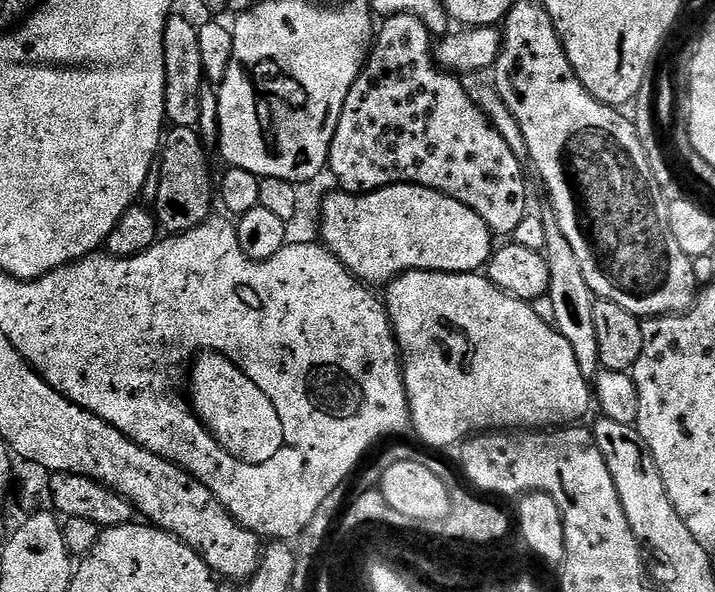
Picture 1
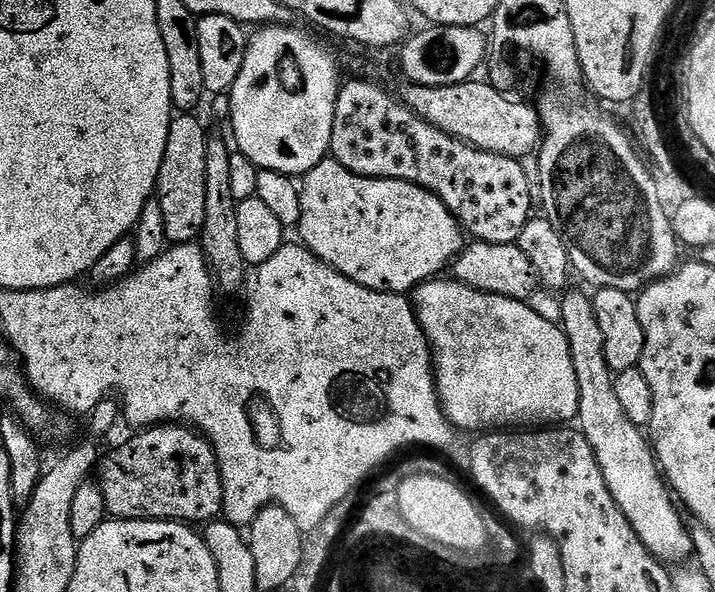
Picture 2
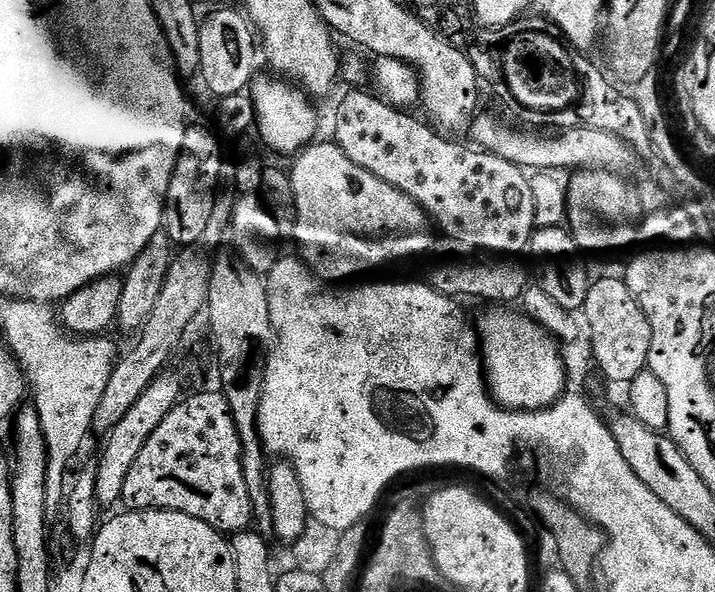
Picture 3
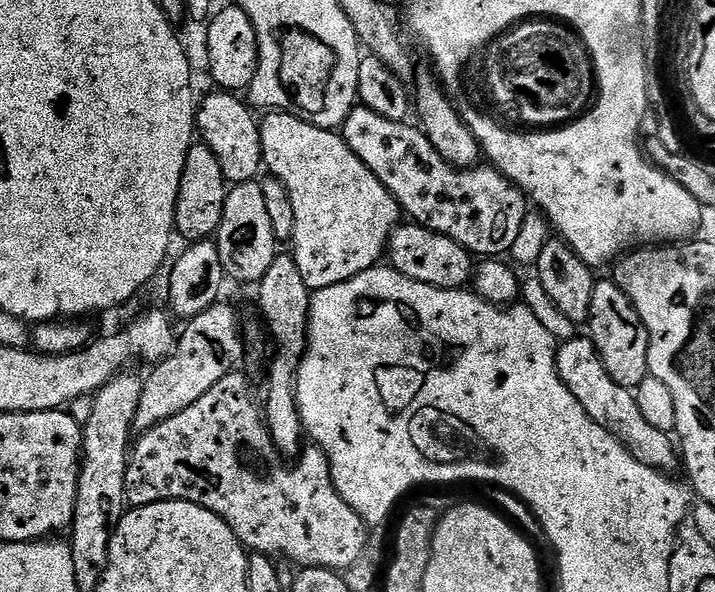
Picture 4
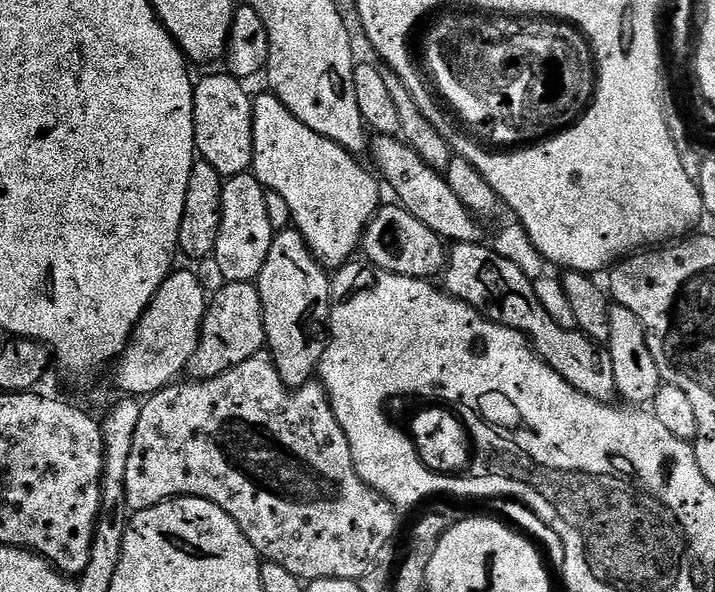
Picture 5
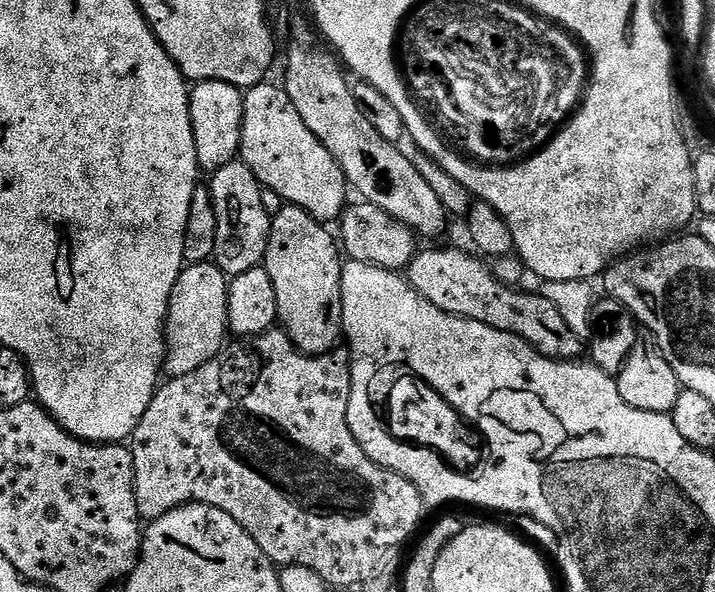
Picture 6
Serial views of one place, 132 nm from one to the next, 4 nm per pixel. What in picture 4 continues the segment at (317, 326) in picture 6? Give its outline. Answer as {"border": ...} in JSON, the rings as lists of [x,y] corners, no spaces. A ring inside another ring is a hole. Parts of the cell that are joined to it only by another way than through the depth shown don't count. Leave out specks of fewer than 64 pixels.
{"border":[[[277,255],[276,260],[258,281],[260,288],[260,312],[264,315],[264,324],[276,343],[276,353],[272,356],[272,365],[268,368],[268,401],[263,401],[262,415],[270,430],[270,438],[281,456],[299,457],[302,451],[300,436],[305,435],[300,425],[300,415],[296,405],[296,371],[308,349],[308,311],[312,305],[312,292],[302,282],[298,266],[291,255]]]}

